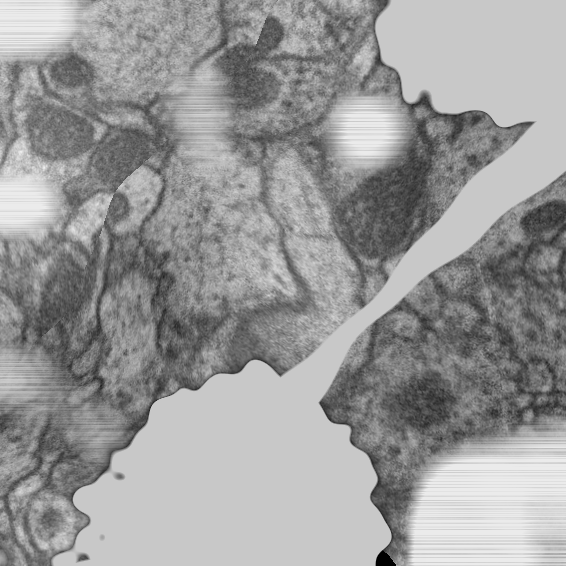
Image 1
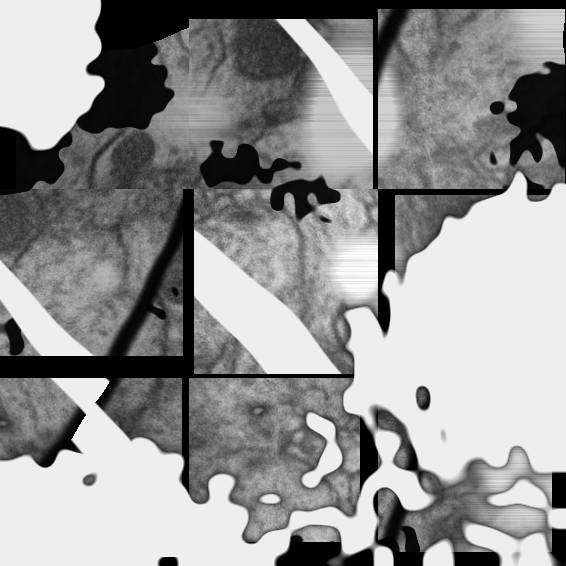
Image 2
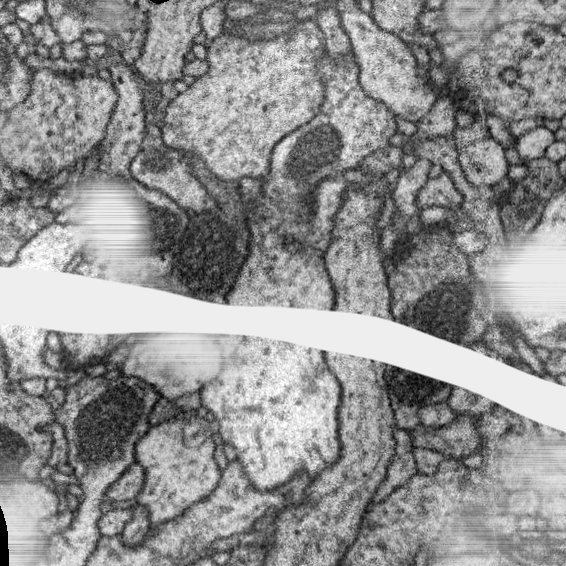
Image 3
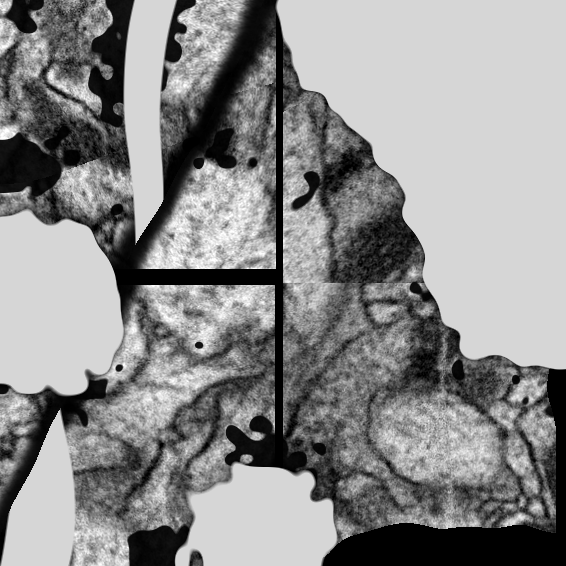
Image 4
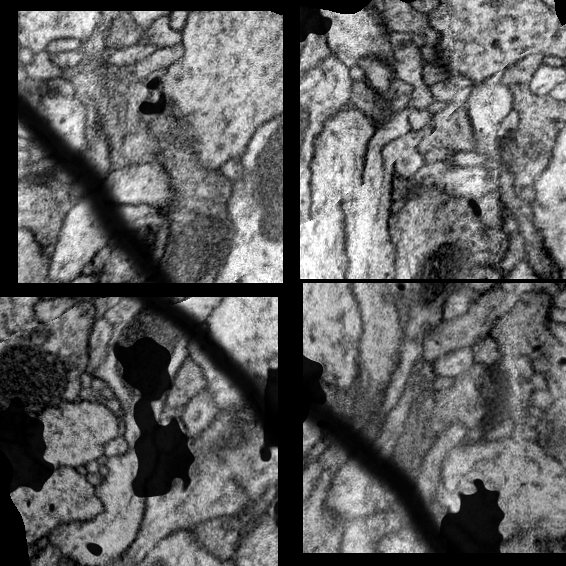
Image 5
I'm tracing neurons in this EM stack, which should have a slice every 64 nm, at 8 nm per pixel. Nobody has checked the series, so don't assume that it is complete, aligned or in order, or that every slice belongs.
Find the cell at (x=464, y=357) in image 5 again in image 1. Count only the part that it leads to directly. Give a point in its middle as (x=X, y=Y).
(x=403, y=323)

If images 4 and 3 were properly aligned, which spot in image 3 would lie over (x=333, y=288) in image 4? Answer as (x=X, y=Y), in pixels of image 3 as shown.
(x=382, y=430)

